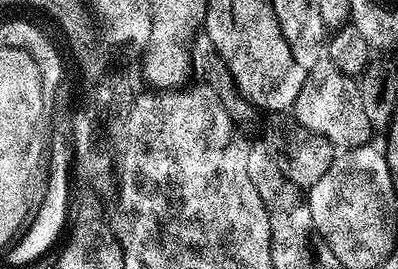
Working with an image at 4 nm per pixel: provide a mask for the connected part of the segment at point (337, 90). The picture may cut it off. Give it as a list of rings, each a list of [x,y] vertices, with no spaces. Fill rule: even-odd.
[[[327,57],[320,58],[318,65],[310,69],[310,77],[306,77],[306,85],[302,85],[294,105],[290,108],[290,115],[306,125],[306,129],[326,137],[337,149],[365,146],[371,140],[368,138],[373,138],[374,135],[362,105],[357,80],[342,73],[342,69],[338,69],[338,65],[334,65]]]

